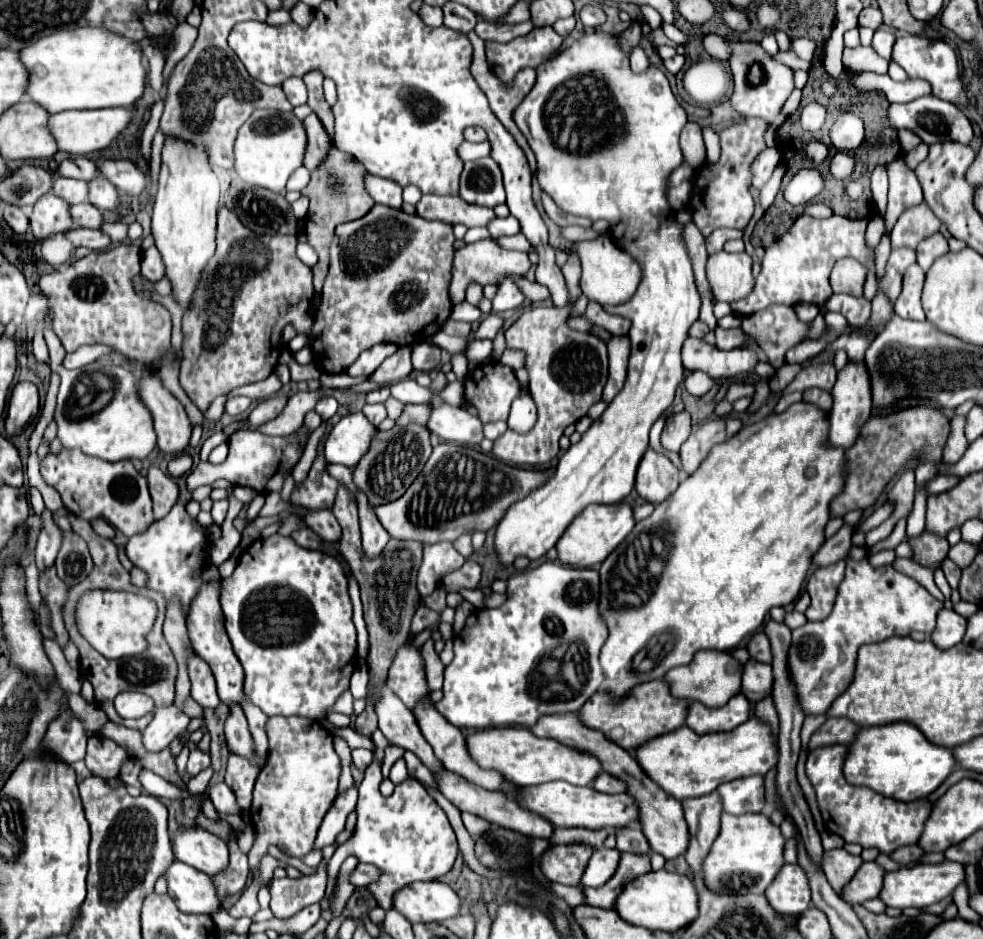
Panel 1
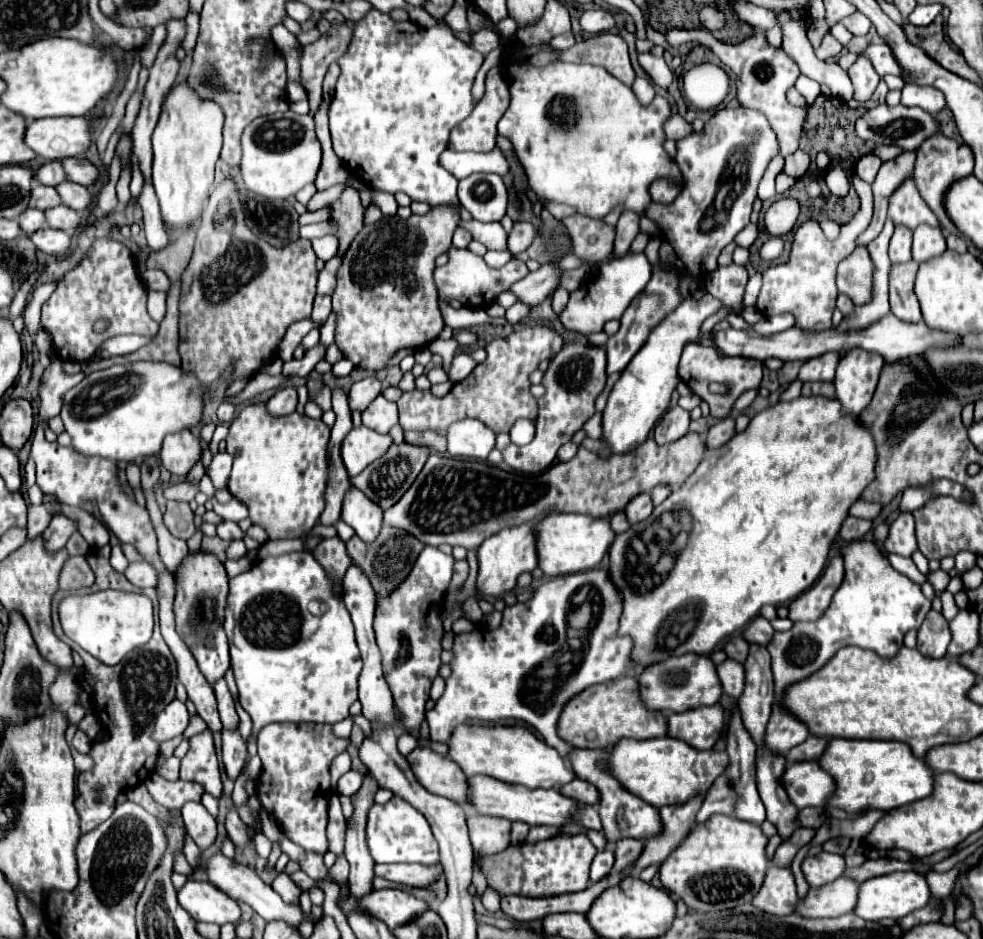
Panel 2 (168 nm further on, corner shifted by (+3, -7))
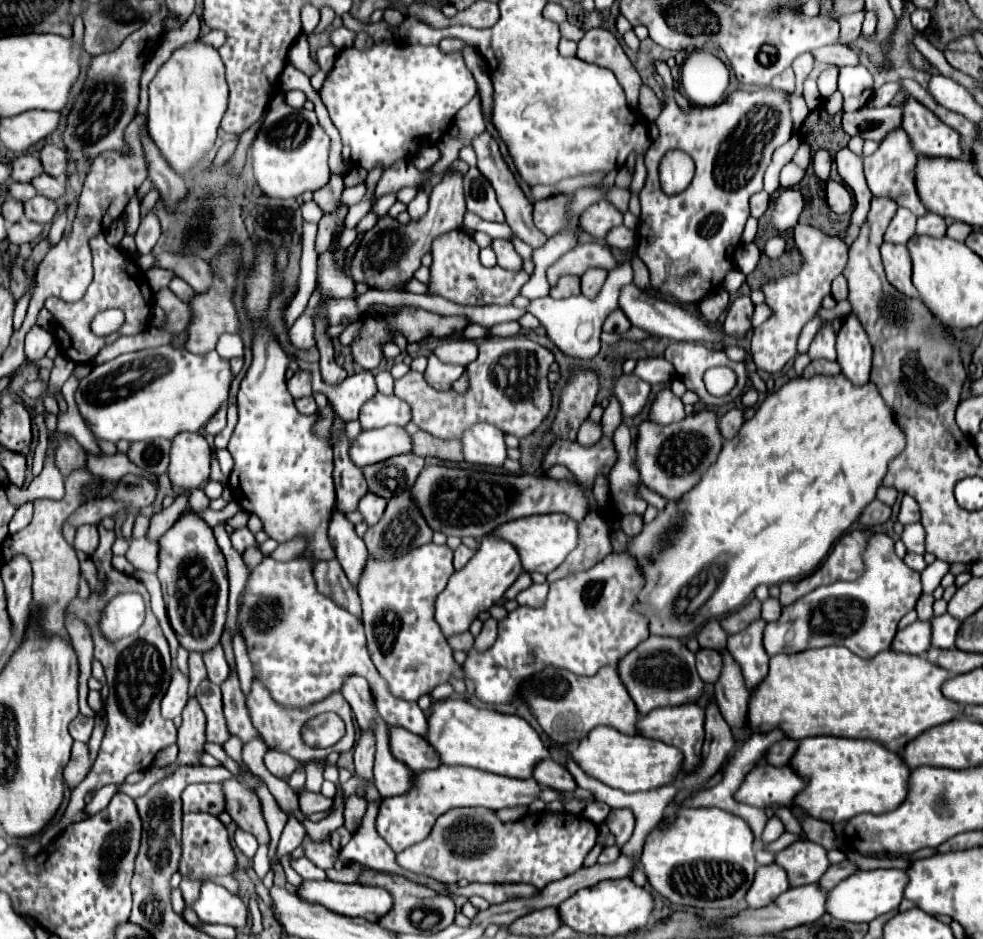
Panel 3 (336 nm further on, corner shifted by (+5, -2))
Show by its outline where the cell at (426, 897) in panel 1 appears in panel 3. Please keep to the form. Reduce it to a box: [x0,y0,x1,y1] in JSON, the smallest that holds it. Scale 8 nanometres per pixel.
[298,880,392,922]

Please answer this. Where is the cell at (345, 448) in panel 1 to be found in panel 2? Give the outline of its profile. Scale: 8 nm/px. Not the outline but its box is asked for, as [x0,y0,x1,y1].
[342,425,390,477]

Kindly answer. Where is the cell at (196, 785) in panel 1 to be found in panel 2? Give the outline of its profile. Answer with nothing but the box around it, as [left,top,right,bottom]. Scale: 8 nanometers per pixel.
[182,801,216,849]

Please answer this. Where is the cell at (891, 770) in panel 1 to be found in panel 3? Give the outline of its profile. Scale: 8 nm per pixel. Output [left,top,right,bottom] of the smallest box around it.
[788,736,910,824]

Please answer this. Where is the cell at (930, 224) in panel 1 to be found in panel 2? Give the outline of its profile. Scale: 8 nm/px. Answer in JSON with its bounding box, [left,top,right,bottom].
[888,179,938,231]

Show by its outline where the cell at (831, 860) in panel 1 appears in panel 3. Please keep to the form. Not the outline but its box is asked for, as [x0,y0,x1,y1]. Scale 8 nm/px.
[774,840,830,888]

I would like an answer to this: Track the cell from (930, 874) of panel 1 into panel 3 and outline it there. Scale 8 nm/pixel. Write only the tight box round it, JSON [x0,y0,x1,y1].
[828,870,908,922]

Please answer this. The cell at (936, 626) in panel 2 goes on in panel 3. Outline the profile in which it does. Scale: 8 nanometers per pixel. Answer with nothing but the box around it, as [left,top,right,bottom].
[892,620,930,656]

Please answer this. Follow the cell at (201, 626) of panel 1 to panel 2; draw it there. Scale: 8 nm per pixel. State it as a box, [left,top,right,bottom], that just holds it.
[174,553,230,685]

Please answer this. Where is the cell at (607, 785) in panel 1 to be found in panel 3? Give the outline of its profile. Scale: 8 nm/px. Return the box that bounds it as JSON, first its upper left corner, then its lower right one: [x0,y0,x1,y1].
[532,758,576,790]

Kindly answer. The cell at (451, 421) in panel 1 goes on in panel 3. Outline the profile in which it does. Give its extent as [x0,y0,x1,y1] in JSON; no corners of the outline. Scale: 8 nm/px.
[462,424,506,468]

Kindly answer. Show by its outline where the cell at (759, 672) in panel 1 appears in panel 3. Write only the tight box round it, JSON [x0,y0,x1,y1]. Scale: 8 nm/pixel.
[696,648,722,684]

